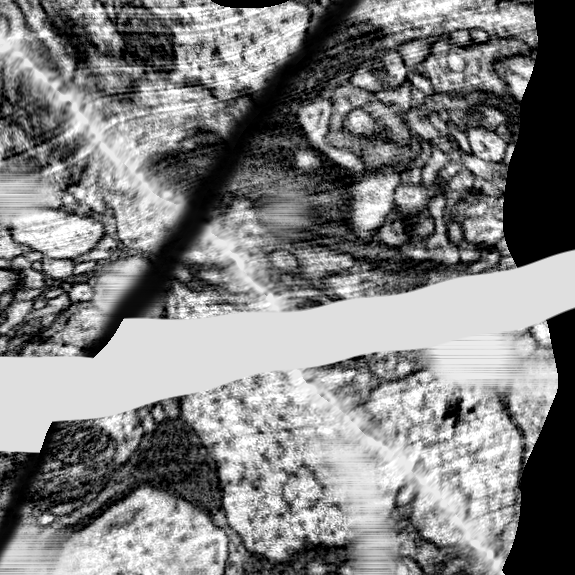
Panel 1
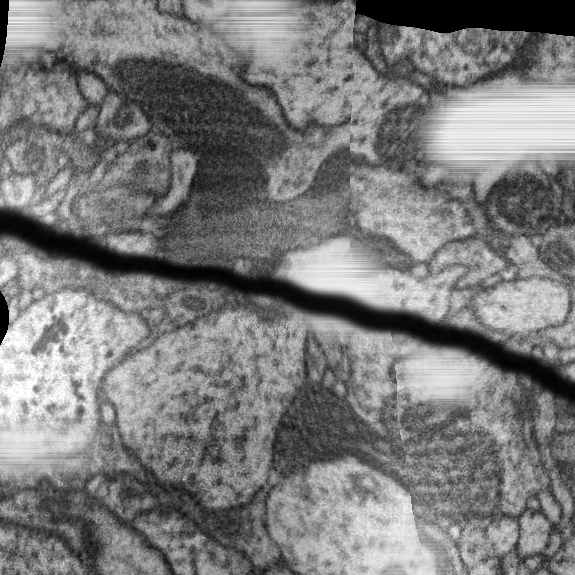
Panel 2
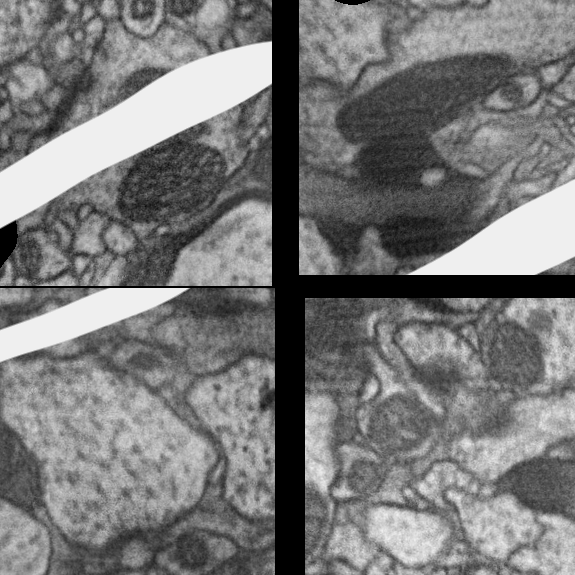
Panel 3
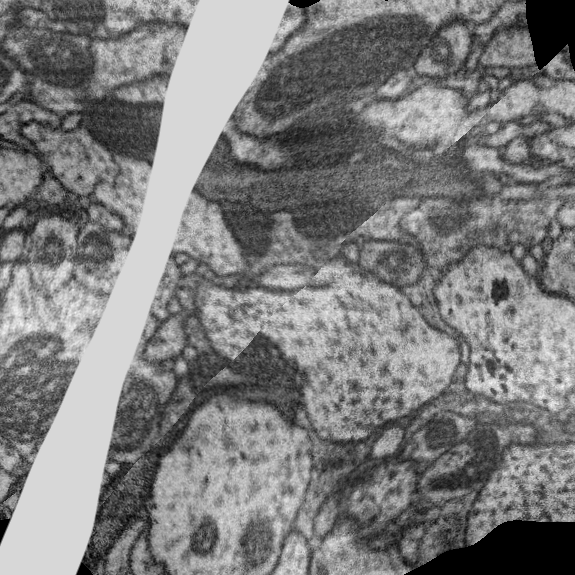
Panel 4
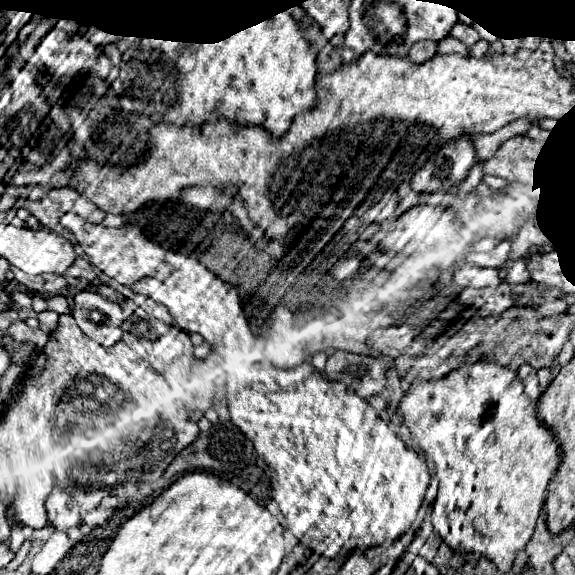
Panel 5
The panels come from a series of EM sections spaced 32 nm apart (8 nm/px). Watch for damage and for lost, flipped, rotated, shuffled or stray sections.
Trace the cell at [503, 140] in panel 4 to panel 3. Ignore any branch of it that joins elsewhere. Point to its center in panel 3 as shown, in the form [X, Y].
[525, 188]

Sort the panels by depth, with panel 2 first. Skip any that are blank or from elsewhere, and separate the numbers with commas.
2, 1, 3, 5, 4

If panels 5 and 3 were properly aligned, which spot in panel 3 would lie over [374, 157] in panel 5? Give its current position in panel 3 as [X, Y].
[446, 86]

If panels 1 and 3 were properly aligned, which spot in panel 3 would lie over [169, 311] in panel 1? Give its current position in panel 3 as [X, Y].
[5, 391]

